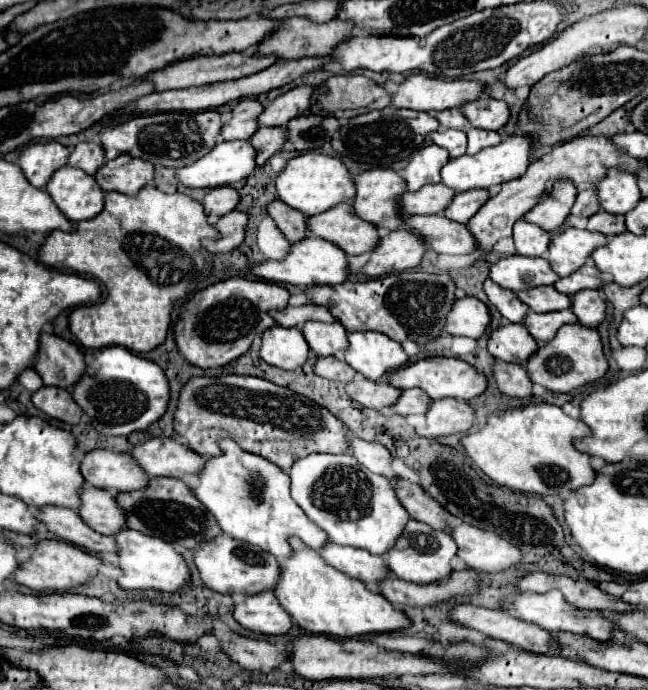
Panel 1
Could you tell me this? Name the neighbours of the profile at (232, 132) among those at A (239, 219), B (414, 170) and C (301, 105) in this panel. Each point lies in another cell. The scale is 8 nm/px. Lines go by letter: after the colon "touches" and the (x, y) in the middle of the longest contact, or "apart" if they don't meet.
A: apart
B: apart
C: touches (258, 116)

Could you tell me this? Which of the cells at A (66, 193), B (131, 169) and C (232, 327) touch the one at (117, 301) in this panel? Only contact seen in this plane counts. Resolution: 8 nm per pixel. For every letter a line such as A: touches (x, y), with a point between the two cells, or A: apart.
A: touches (96, 214)
B: touches (127, 193)
C: touches (188, 296)

